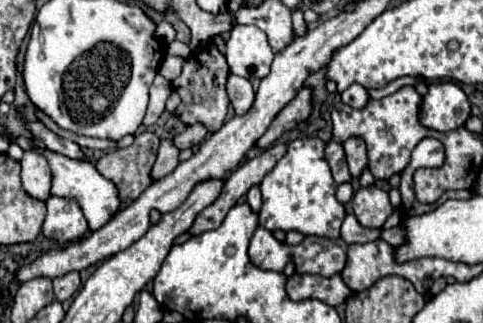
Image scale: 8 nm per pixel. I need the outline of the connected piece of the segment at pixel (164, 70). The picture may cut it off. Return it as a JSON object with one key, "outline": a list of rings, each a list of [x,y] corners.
{"outline":[[[164,57],[162,63],[160,63],[158,73],[160,73],[162,77],[166,77],[168,81],[172,81],[172,79],[176,79],[178,73],[182,71],[182,65],[184,65],[184,59],[180,59],[180,57]]]}

